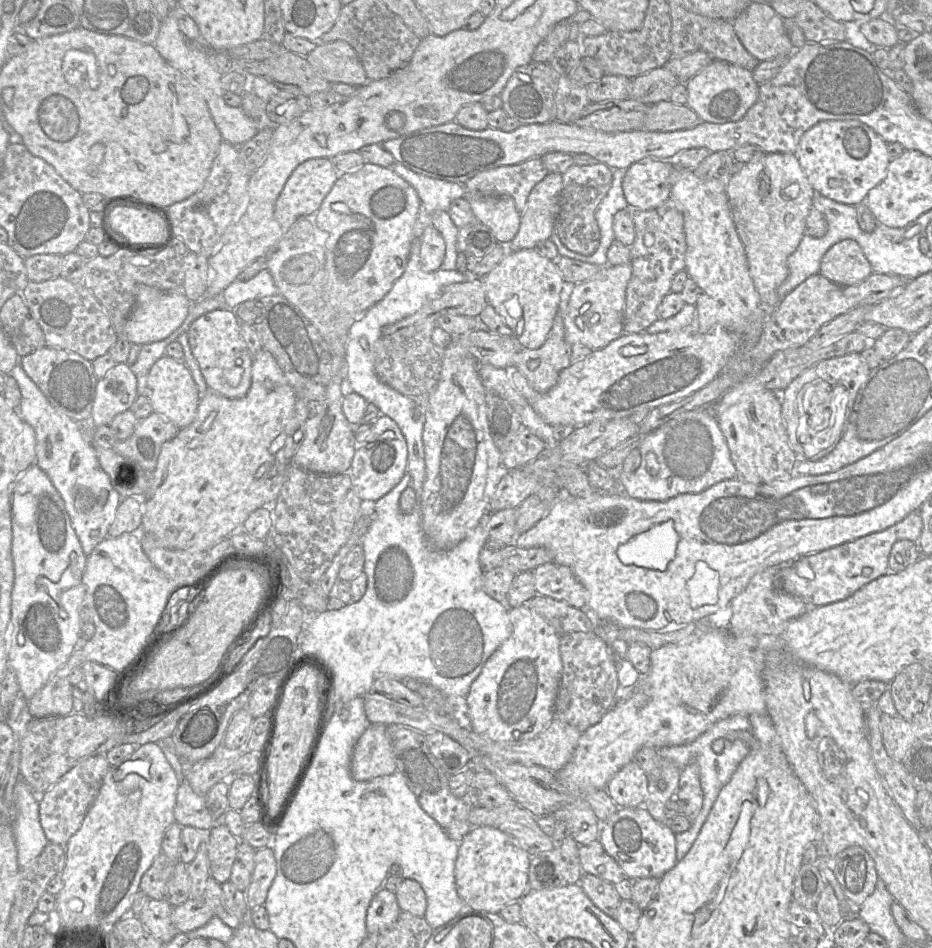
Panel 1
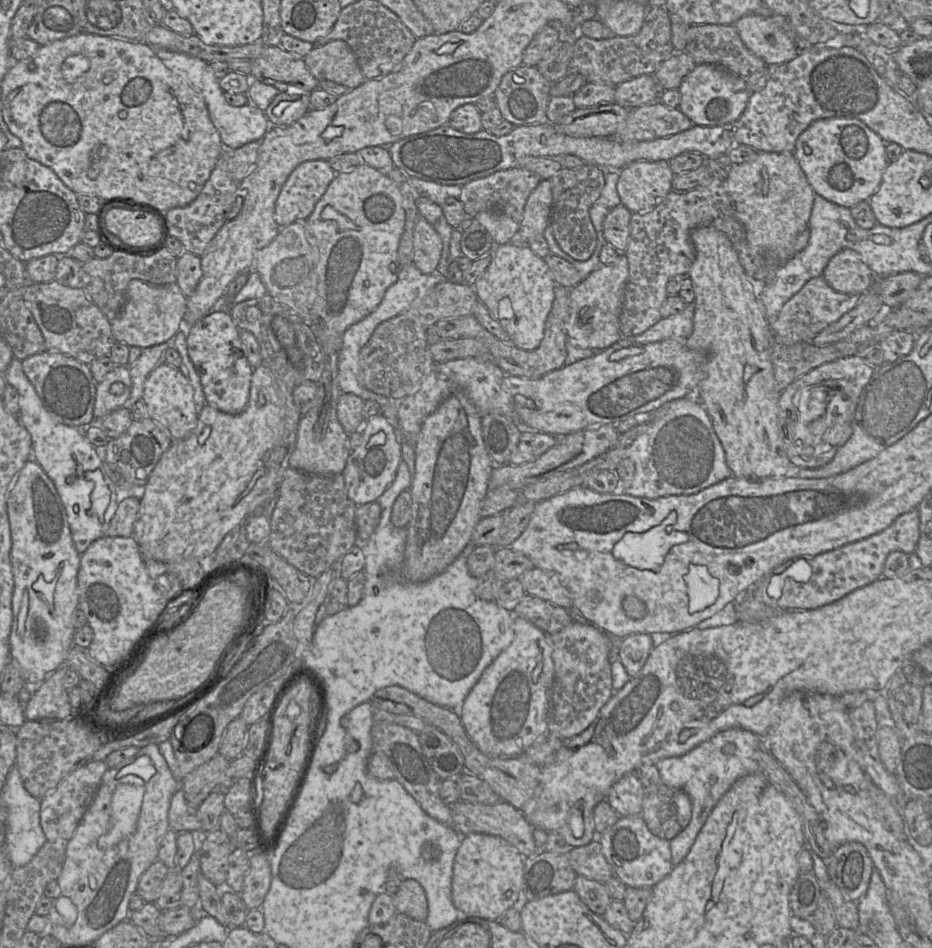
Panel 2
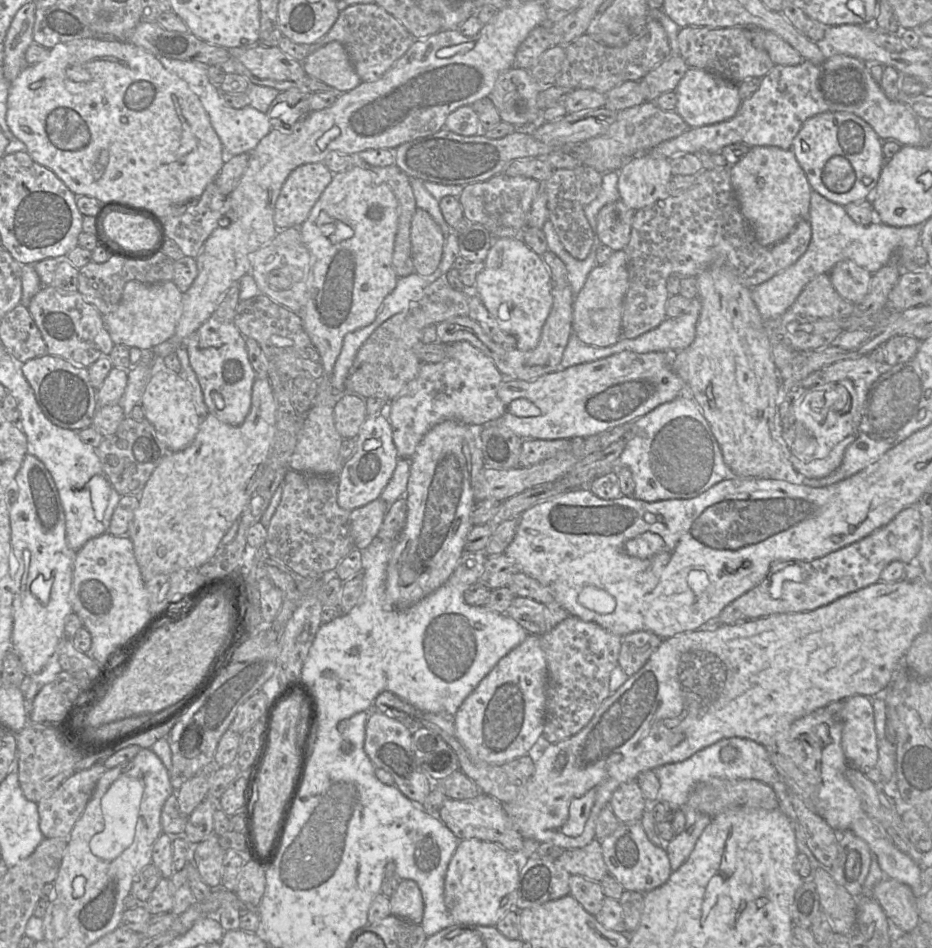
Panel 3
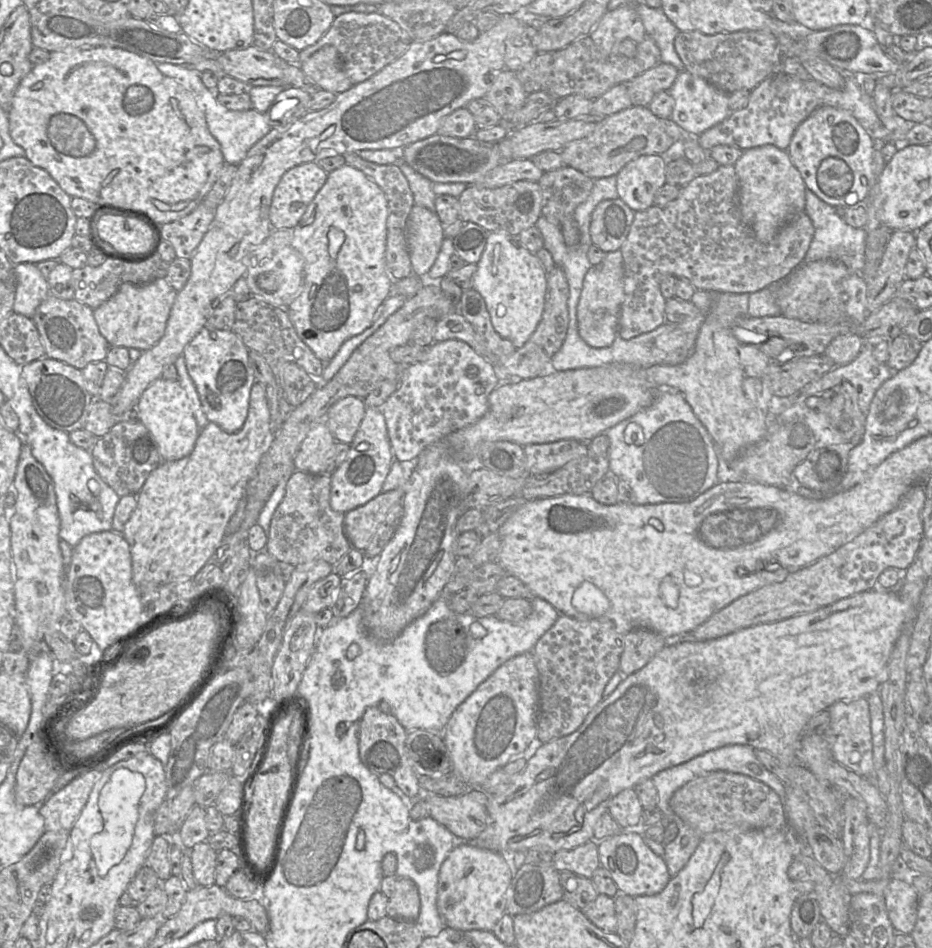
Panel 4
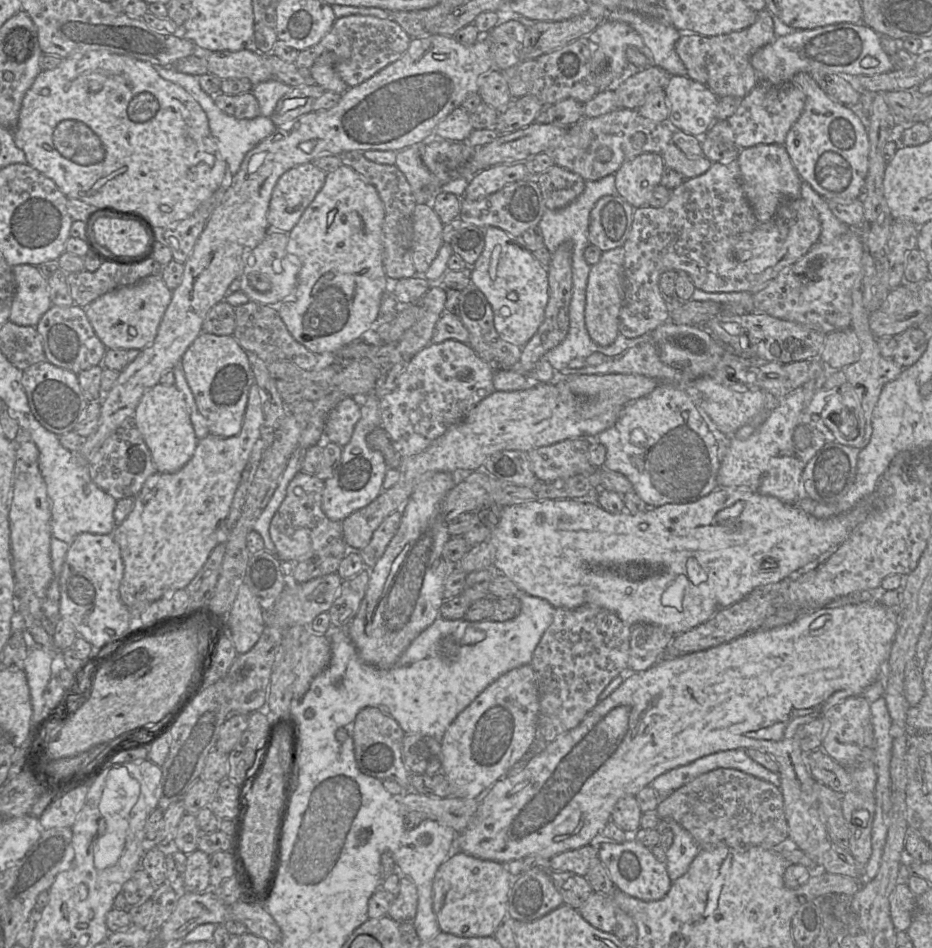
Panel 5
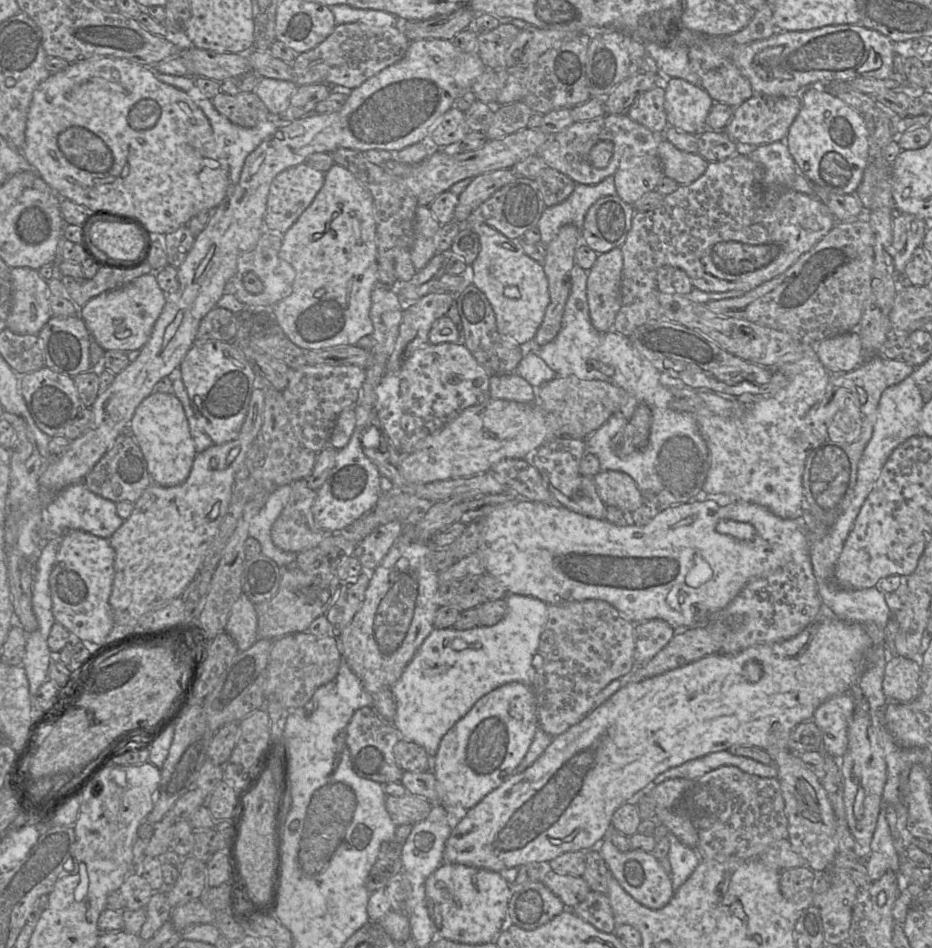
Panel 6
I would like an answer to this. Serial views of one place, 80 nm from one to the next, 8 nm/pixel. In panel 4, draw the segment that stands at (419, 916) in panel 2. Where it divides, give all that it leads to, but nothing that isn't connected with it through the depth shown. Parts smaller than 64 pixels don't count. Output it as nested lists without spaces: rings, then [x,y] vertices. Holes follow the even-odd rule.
[[[398,878],[396,889],[387,903],[387,915],[394,919],[416,921],[420,912],[420,896],[418,887],[410,878]]]

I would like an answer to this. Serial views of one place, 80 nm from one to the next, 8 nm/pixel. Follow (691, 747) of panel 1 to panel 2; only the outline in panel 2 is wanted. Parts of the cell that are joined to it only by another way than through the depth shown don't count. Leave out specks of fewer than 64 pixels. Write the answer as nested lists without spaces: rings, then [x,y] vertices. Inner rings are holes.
[[[731,728],[717,733],[683,756],[664,758],[656,764],[662,783],[674,791],[686,792],[692,802],[690,823],[670,840],[674,866],[680,864],[689,854],[709,815],[733,784],[743,776],[762,773],[760,765],[754,760],[756,750],[759,748],[767,749],[765,737],[761,738],[749,730]],[[726,744],[736,746],[733,755],[723,753]]]

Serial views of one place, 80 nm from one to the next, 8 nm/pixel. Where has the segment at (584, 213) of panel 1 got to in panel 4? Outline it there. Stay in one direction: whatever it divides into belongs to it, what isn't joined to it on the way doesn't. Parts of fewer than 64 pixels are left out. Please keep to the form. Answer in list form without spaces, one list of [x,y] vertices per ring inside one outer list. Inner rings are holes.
[[[562,168],[545,172],[538,181],[542,190],[542,214],[551,223],[557,225],[567,246],[576,246],[580,242],[580,230],[574,218],[575,209],[590,195],[594,179],[586,176],[575,168]]]

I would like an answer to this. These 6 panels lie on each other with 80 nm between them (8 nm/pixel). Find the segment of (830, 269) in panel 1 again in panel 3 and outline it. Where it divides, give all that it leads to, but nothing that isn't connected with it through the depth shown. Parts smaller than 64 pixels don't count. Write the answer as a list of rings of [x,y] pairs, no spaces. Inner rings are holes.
[[[843,260],[833,267],[829,277],[842,298],[858,305],[867,295],[872,274],[851,260]]]

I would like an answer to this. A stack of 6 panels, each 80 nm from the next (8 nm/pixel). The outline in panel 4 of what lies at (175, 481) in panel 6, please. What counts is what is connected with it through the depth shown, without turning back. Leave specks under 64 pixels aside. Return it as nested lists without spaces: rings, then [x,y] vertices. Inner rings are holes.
[[[156,379],[142,393],[135,410],[138,420],[152,434],[162,461],[179,460],[193,451],[201,429],[194,417],[191,402],[178,379]]]

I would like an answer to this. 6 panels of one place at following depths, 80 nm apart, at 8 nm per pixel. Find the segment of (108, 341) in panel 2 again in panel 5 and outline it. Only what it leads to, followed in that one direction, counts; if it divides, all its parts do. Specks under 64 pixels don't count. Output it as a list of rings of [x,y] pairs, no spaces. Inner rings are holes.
[[[73,304],[70,307],[52,305],[36,326],[42,337],[46,361],[76,374],[96,365],[102,365],[107,348],[97,337],[89,322],[85,308]]]

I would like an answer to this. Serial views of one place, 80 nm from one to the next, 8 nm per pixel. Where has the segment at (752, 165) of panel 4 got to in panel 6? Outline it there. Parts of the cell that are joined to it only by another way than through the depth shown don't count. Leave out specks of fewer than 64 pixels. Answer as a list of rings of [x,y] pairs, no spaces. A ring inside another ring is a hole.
[[[784,141],[759,145],[748,157],[763,167],[763,184],[780,184],[792,189],[799,169]]]

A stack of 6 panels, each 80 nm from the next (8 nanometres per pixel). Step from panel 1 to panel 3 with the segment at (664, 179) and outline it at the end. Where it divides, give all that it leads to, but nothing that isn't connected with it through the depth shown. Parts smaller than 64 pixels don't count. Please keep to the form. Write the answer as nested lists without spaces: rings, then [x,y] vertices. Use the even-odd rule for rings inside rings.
[[[642,153],[629,159],[618,171],[620,199],[637,211],[656,203],[667,195],[672,178],[669,159]]]

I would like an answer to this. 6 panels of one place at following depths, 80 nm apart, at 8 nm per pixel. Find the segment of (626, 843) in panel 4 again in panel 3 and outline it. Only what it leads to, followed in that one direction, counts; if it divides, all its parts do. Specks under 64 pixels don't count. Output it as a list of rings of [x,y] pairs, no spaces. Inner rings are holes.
[[[641,822],[622,823],[617,830],[601,841],[601,847],[609,873],[627,891],[652,891],[667,882],[673,872],[667,851],[648,839]]]

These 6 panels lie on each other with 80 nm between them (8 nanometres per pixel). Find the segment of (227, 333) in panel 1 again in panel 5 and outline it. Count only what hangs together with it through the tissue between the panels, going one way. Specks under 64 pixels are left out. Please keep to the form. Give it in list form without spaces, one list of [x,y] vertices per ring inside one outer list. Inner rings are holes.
[[[202,332],[180,360],[187,383],[199,412],[207,421],[211,434],[232,437],[239,434],[254,373],[247,352],[233,335],[218,336]]]

